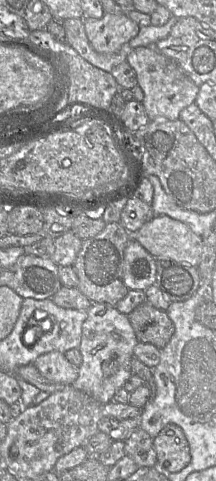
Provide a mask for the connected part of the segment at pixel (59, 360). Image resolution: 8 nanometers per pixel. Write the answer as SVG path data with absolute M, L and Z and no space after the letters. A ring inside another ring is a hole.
M60 352L42 354L33 365L46 379L61 385L71 386L78 377L78 368Z

